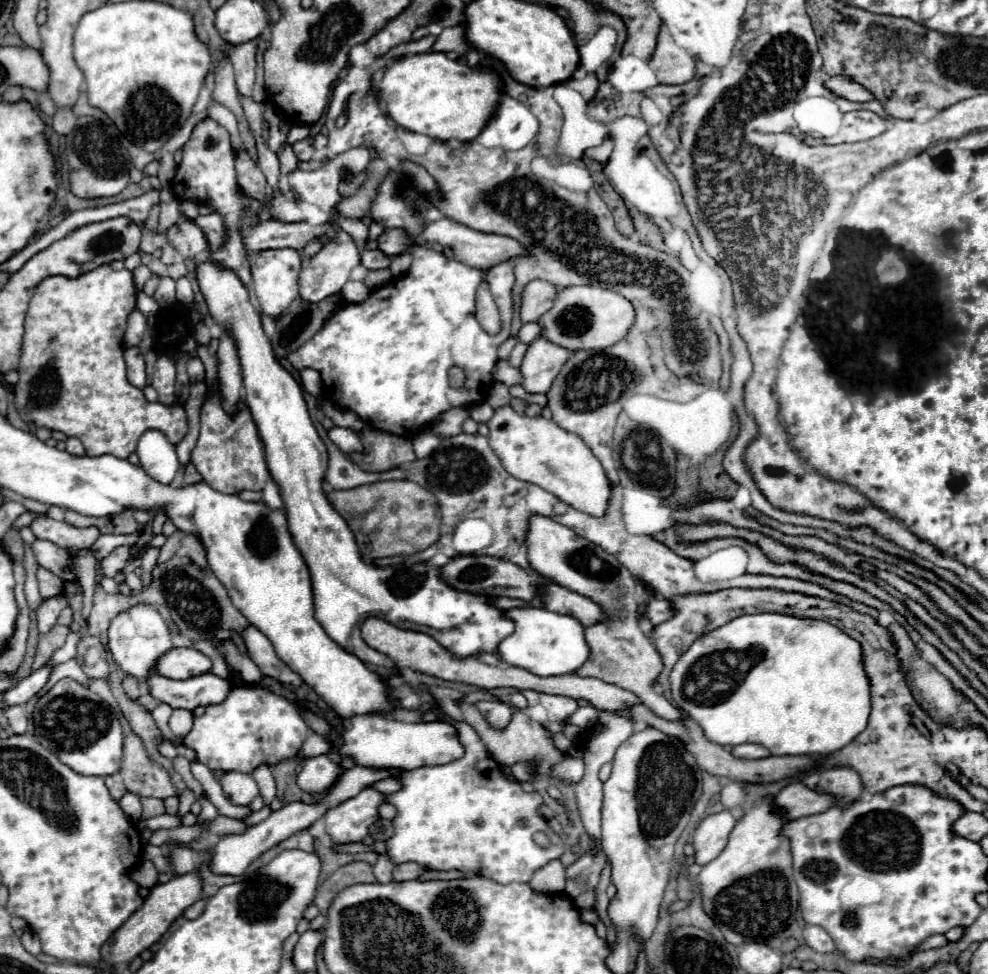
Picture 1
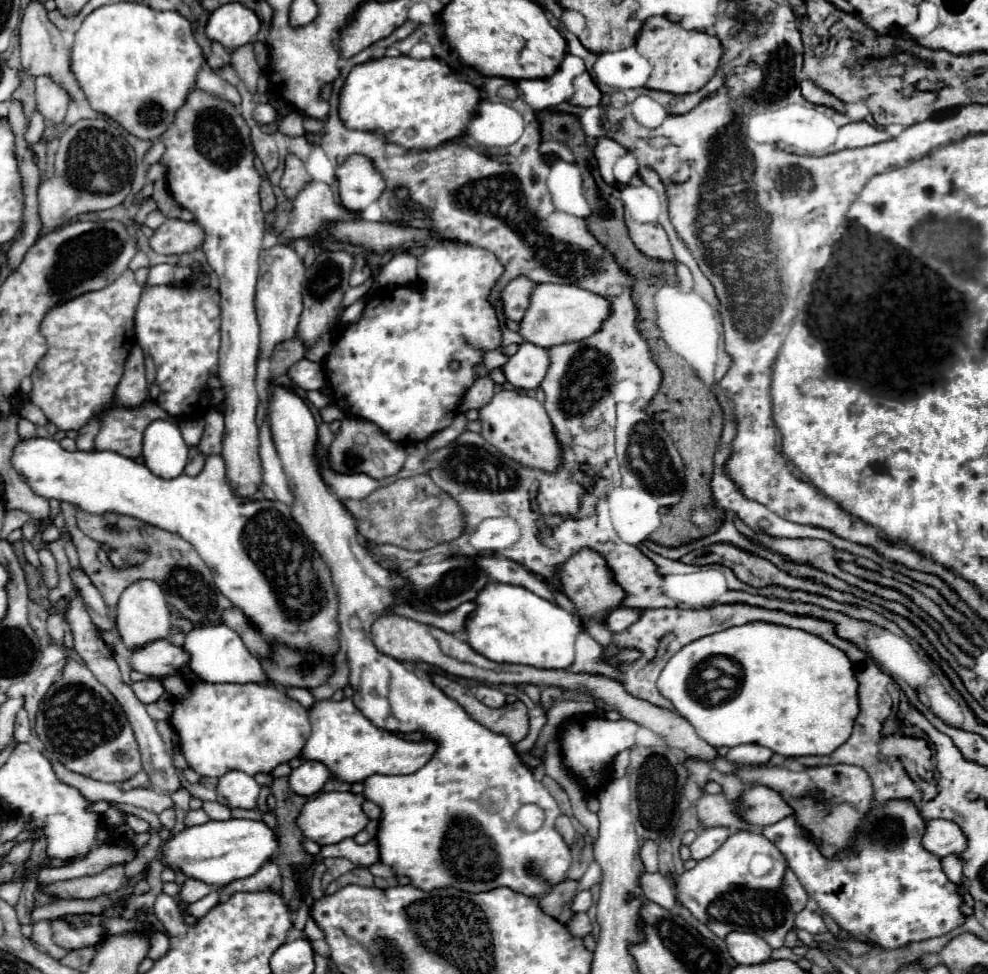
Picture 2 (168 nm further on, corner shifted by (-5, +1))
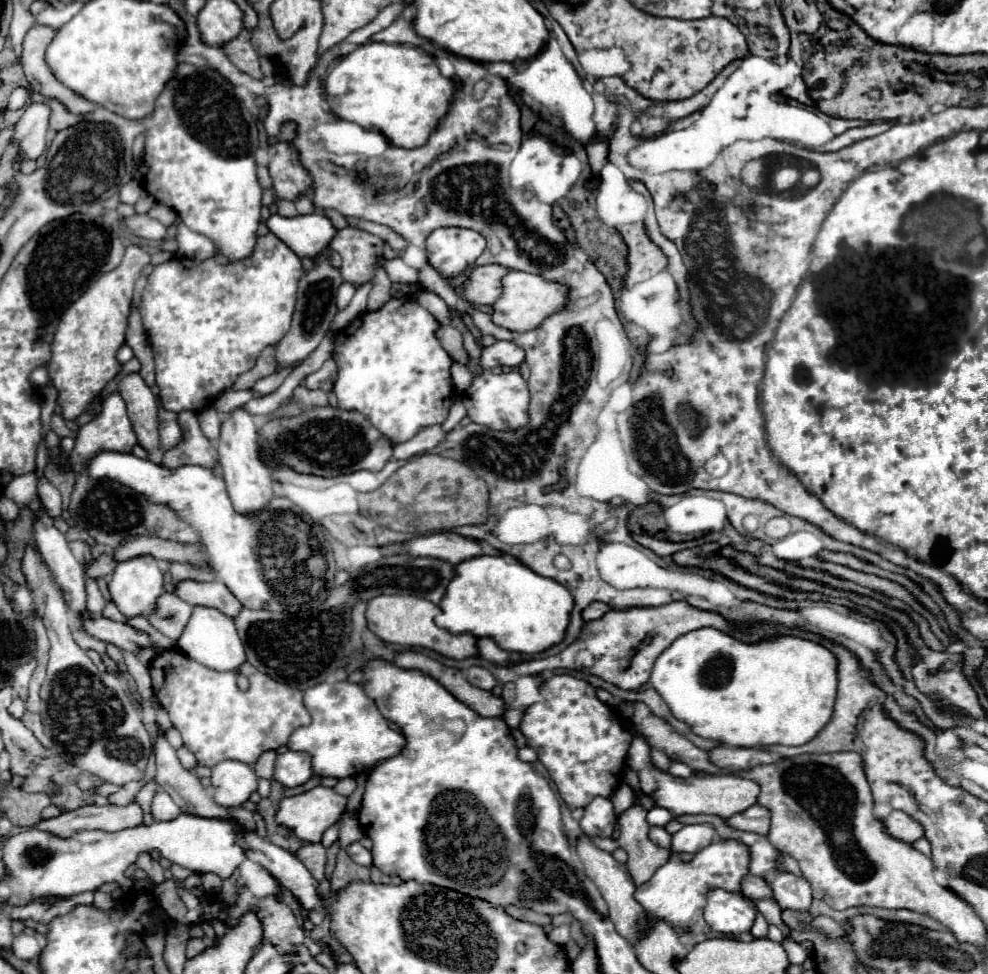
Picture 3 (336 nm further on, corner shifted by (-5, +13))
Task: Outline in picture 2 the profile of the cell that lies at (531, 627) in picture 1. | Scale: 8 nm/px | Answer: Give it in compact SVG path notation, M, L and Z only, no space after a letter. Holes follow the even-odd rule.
M491 582L475 598L477 610L465 620L469 646L493 662L525 664L545 670L565 670L575 658L575 638L581 630L577 618L549 600L521 588Z

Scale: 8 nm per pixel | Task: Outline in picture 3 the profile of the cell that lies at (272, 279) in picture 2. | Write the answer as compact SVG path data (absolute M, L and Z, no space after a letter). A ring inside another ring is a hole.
M271 232L259 236L253 254L241 262L219 264L215 252L203 262L191 258L171 258L155 266L143 292L141 316L155 356L161 406L169 412L201 412L213 404L211 400L217 394L231 388L237 376L251 370L261 350L277 344L287 334L301 274L304 274L304 270L299 256Z

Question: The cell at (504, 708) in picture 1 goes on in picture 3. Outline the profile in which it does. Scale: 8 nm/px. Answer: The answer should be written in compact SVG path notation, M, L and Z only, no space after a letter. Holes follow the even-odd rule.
M471 666L471 668L467 668L467 680L469 680L473 686L481 688L481 690L493 690L495 684L497 684L497 680L491 676L491 672L485 670L485 668L481 668L481 666Z

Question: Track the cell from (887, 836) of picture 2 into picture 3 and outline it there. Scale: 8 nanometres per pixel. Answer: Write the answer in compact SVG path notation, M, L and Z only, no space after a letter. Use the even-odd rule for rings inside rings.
M751 806L749 810L743 810L741 814L727 818L727 824L737 828L737 830L745 830L745 832L767 834L767 830L769 830L769 810L763 808L763 806Z

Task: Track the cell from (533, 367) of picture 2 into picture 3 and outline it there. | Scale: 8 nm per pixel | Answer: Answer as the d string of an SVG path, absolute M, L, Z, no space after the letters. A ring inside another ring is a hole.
M495 342L493 346L487 346L481 350L479 364L483 368L495 368L495 366L519 366L525 360L525 352L515 342Z

